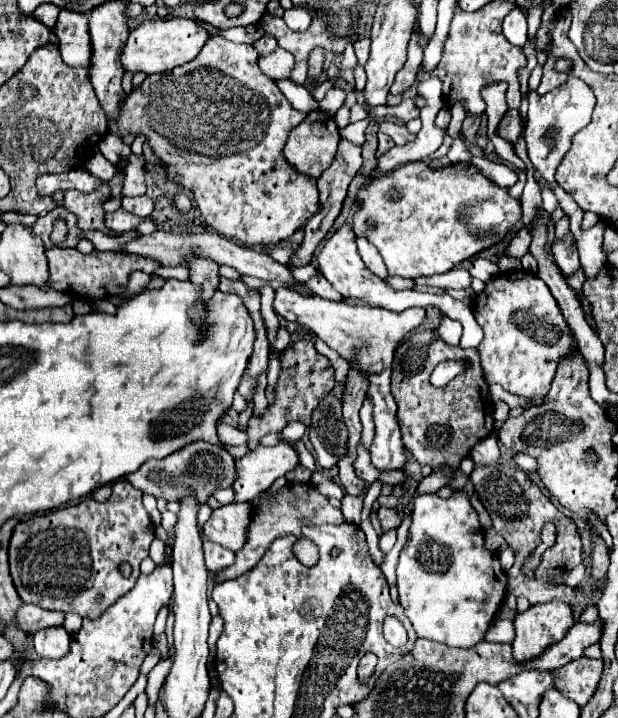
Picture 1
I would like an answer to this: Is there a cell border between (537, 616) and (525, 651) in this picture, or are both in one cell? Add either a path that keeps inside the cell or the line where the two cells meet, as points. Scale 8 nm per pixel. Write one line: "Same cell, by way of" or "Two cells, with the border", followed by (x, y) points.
Same cell, by way of (537, 633)

